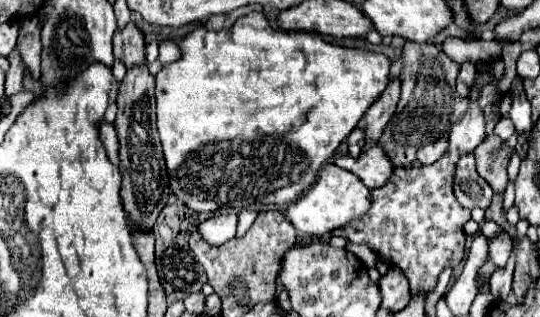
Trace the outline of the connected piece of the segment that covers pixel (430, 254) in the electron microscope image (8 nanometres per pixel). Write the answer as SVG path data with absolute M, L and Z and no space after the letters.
M494 56L490 62L478 68L478 76L470 88L470 106L466 114L450 128L450 146L446 154L430 166L396 168L384 186L370 192L370 210L362 218L352 220L348 226L334 232L334 236L342 236L350 242L368 244L378 256L382 254L388 264L400 266L410 280L412 294L416 294L420 288L432 290L438 282L438 274L446 266L458 266L458 262L464 258L466 236L462 226L470 220L470 210L462 208L452 194L454 162L458 162L462 154L470 154L482 142L482 138L486 138L484 112L478 106L478 94L492 82L492 64L498 58L500 56Z

